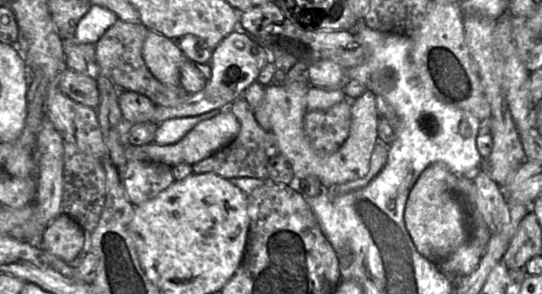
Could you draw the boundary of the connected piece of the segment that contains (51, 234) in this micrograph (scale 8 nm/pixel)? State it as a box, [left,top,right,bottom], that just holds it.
[40,214,89,264]

